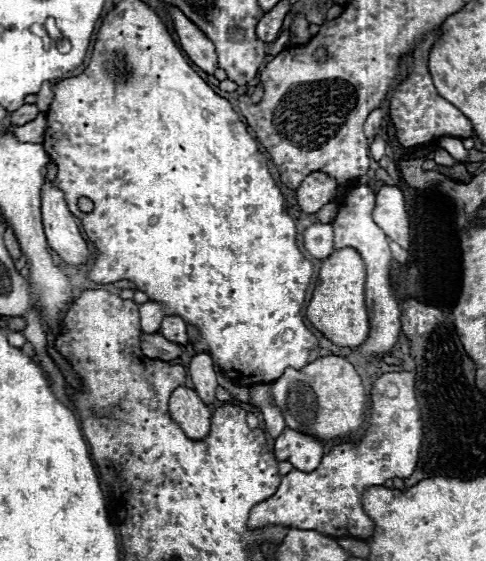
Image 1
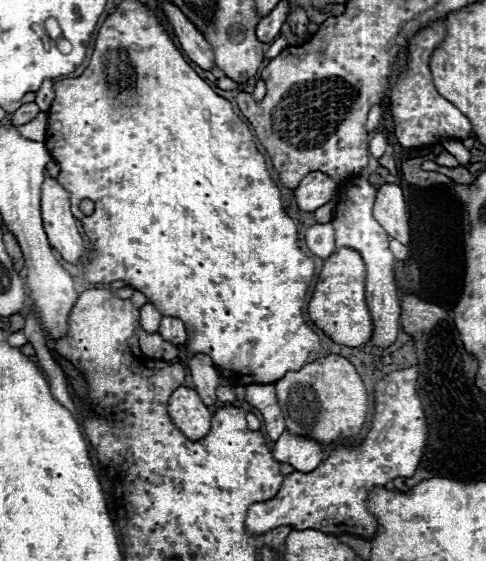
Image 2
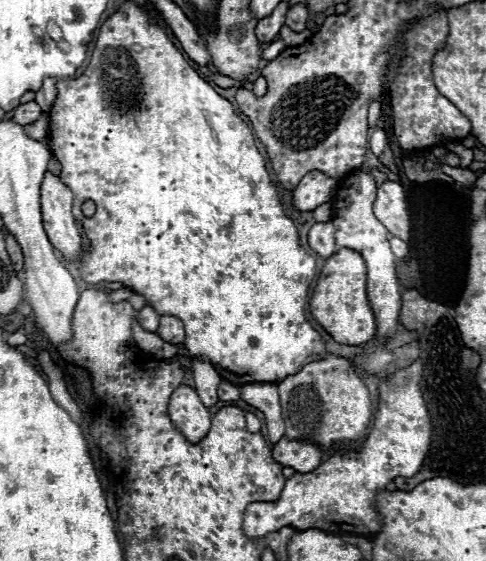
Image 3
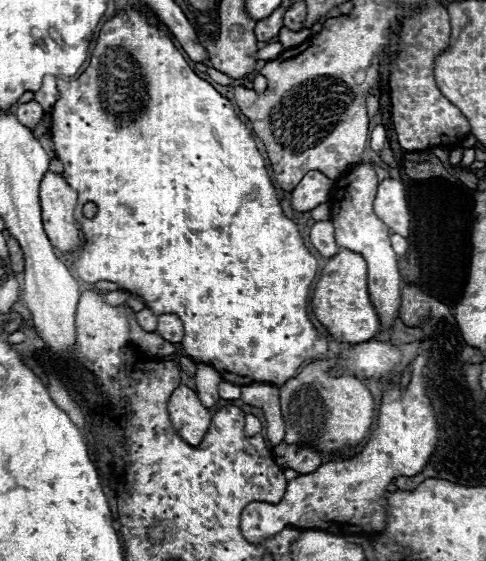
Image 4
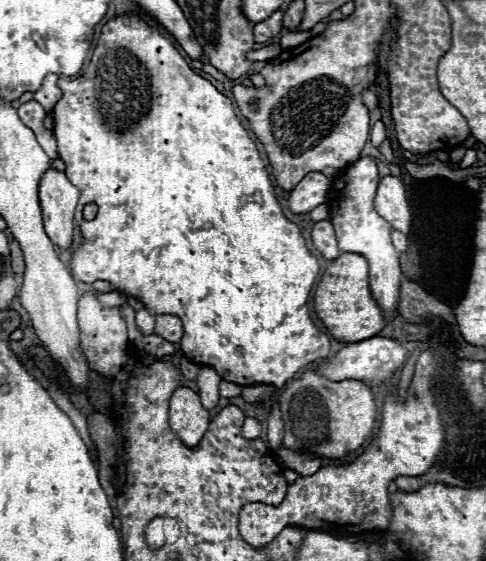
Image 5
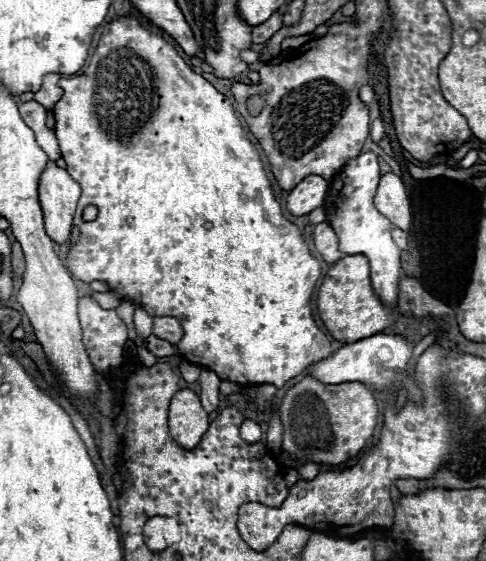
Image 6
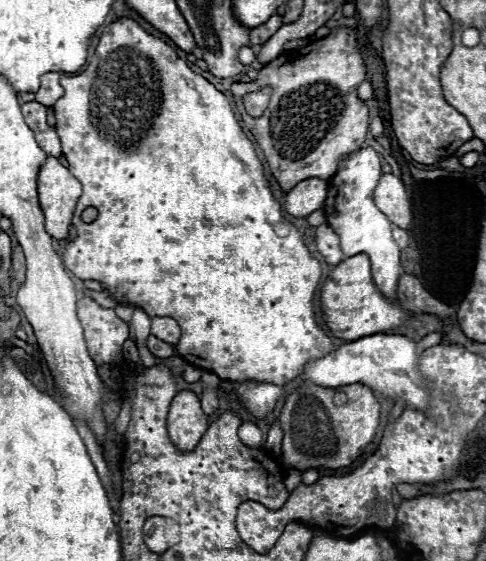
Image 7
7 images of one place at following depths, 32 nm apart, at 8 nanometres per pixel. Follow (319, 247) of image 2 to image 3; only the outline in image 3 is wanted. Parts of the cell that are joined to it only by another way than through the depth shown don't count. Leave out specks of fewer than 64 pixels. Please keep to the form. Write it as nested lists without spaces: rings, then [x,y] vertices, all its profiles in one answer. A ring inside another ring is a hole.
[[[316,222],[308,230],[308,246],[322,258],[330,258],[338,248],[334,244],[334,226],[332,222]]]

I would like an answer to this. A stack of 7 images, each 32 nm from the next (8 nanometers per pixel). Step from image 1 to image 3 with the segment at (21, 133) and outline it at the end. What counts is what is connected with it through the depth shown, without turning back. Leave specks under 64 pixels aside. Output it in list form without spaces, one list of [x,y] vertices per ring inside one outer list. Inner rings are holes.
[[[42,114],[36,122],[24,126],[24,132],[26,132],[32,140],[38,140],[38,142],[42,142],[42,140],[46,138],[46,130],[48,130],[48,114]]]

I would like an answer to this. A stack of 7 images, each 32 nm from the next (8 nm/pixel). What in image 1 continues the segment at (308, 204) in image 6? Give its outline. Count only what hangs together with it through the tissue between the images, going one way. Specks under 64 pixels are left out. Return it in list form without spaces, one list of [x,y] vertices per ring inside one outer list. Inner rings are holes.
[[[312,172],[310,176],[304,178],[300,188],[296,190],[296,198],[304,212],[316,214],[320,208],[324,208],[328,202],[334,200],[336,188],[338,182],[334,178],[330,178],[324,172]]]

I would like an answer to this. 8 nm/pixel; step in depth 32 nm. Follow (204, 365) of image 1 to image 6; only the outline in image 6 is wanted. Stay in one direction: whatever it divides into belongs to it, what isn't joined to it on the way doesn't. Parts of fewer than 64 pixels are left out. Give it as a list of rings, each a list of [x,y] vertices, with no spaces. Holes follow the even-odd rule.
[[[202,370],[200,378],[198,378],[198,384],[200,384],[200,400],[202,400],[202,406],[206,412],[212,412],[216,410],[218,406],[218,386],[220,386],[220,378],[212,372],[212,370]]]

